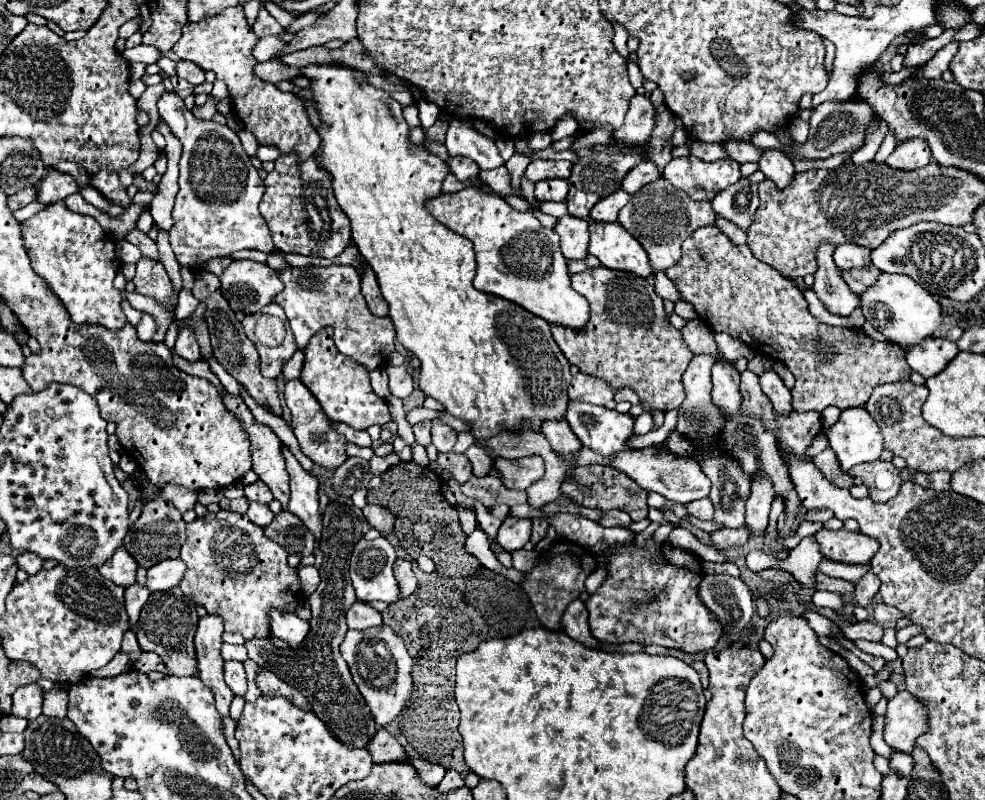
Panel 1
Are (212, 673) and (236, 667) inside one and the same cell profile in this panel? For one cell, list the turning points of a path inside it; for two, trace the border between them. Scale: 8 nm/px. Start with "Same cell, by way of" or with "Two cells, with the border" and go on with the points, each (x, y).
Two cells, with the border (225, 662), (223, 667), (224, 680), (226, 681), (228, 688), (230, 688), (230, 690), (232, 690), (232, 692), (234, 693), (235, 697)

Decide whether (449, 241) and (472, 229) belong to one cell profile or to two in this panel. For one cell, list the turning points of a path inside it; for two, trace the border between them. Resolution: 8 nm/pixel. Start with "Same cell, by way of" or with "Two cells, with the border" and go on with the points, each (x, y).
Two cells, with the border (442, 193), (426, 200), (426, 210), (438, 222), (447, 226), (456, 234), (465, 236), (468, 240), (472, 241), (477, 264), (473, 285), (477, 289)

